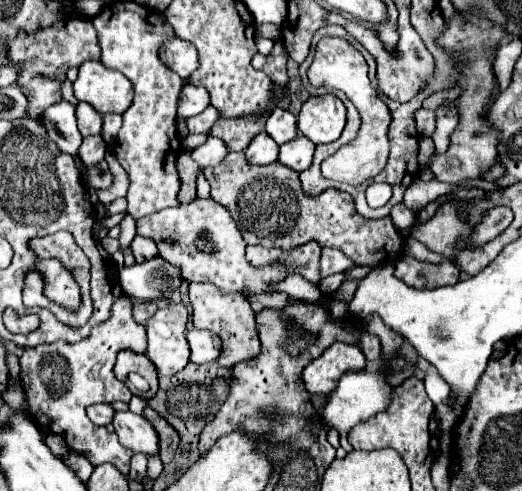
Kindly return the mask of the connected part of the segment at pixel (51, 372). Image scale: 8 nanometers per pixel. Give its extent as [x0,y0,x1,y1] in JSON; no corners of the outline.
[19,296,147,474]

